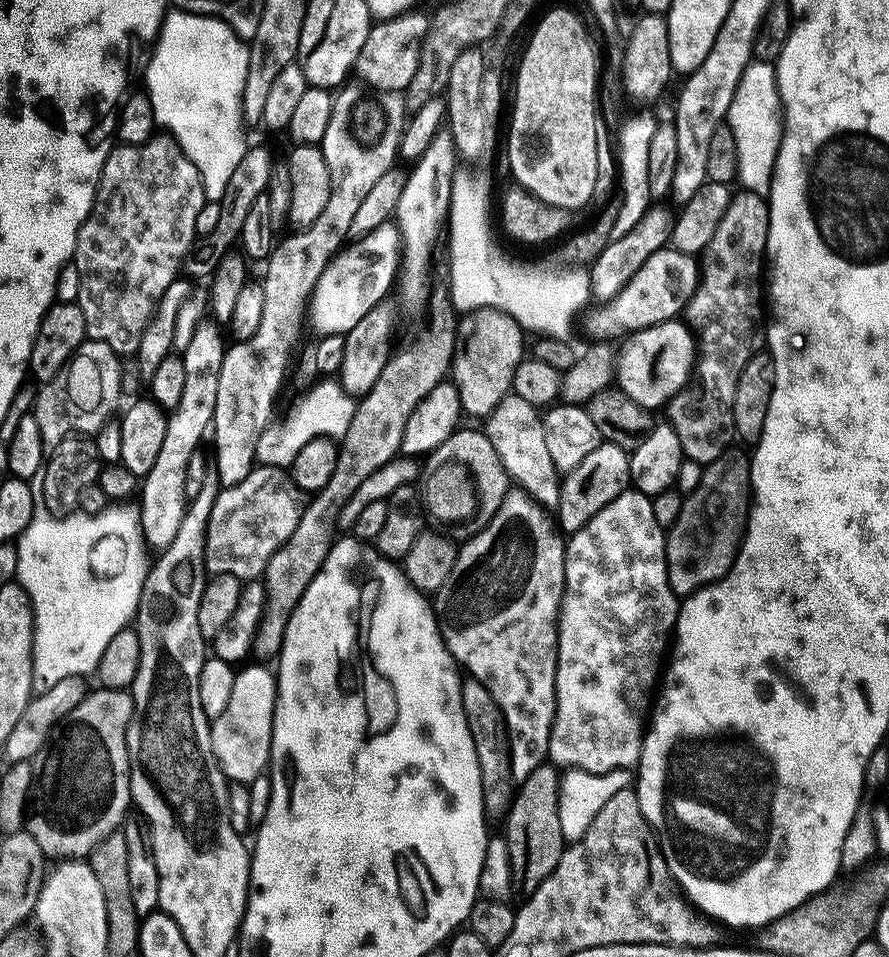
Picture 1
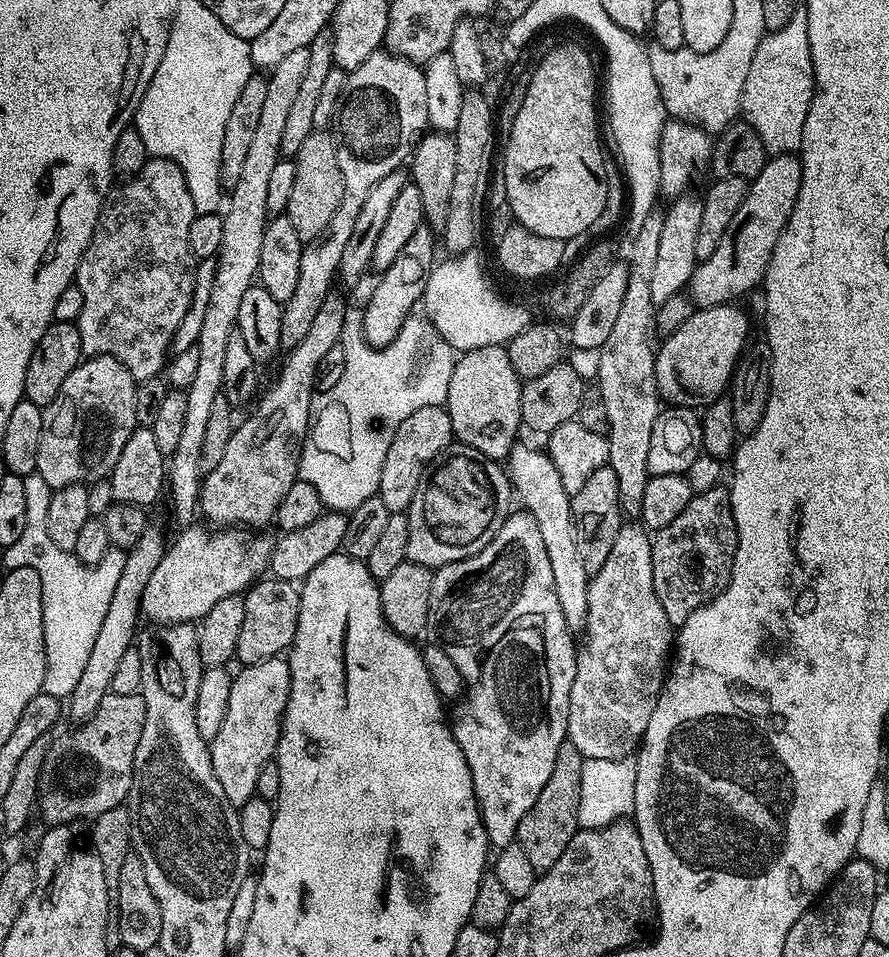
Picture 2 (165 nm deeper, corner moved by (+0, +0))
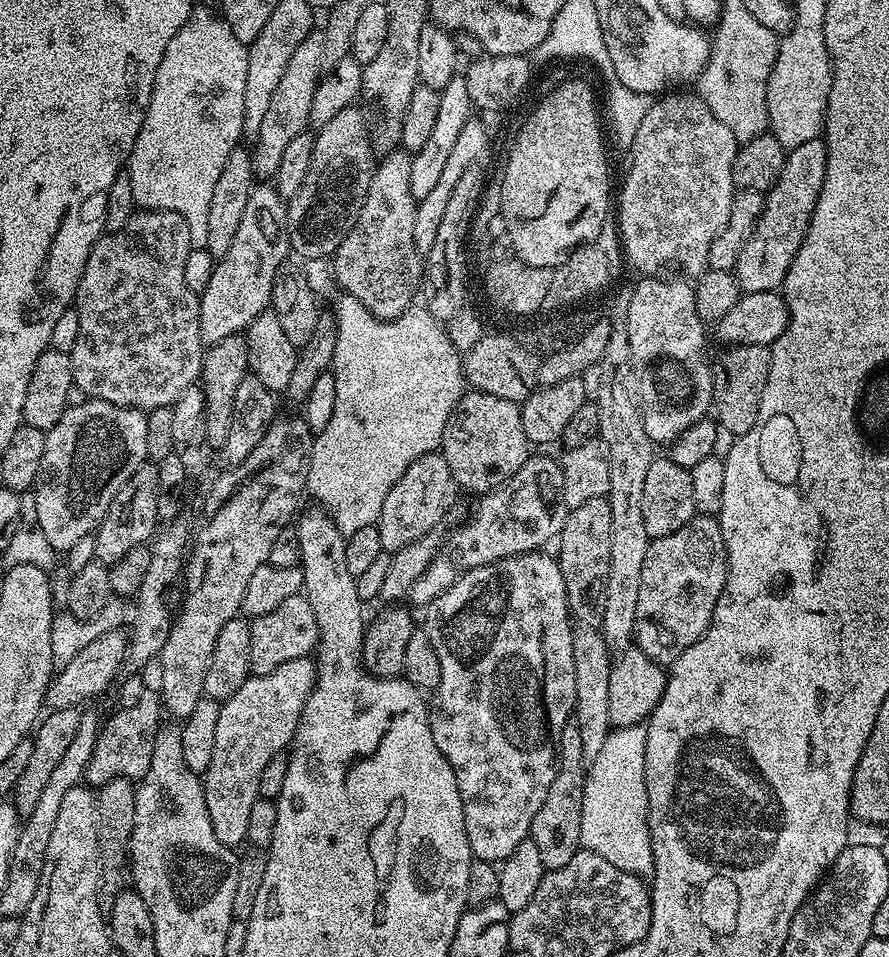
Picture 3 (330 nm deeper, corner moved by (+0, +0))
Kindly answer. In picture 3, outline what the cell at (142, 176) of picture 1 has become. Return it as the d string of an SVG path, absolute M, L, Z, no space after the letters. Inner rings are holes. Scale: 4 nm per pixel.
M149 208L138 210L117 232L105 231L86 258L84 273L76 291L74 307L78 314L78 342L71 350L72 382L88 398L97 398L127 408L151 410L166 408L187 387L200 378L206 345L200 340L198 314L200 297L186 286L186 258L194 247L190 226L177 212Z

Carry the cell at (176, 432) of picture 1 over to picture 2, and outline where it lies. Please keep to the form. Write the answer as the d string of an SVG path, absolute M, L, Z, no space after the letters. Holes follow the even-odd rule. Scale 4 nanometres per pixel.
M155 526L145 528L142 538L138 538L135 546L127 549L122 566L122 574L118 578L118 587L114 590L114 598L110 598L110 607L106 609L106 618L102 618L102 627L98 630L98 638L94 641L94 647L90 649L90 659L82 670L78 686L66 698L66 716L72 722L88 720L98 710L98 702L106 698L106 694L112 691L114 673L117 670L122 654L126 654L128 648L133 647L136 636L136 619L141 619L140 603L142 594L146 590L146 582L150 582L150 574L162 562L166 540Z

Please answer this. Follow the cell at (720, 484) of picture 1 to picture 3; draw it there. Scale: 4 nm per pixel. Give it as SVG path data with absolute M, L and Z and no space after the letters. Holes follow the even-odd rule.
M695 515L681 529L664 537L649 539L646 559L642 562L642 583L638 589L635 645L661 666L670 666L710 626L718 598L726 586L728 551L722 538L720 521L716 516Z

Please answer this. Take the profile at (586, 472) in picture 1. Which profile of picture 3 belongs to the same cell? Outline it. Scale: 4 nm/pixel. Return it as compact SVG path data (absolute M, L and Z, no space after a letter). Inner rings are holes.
M607 496L590 498L571 509L558 537L558 559L571 619L585 628L599 629L606 614L606 582L610 574L610 502Z

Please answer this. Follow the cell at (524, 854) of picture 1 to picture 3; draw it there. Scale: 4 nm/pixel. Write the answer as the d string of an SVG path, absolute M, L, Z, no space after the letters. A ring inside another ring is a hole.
M568 723L562 730L558 745L558 763L556 777L550 782L550 790L546 790L546 799L538 814L534 814L534 822L530 838L534 846L538 846L538 855L542 857L542 866L546 870L561 868L574 858L582 845L582 794L584 793L584 777L586 761L582 754L582 737L579 736L575 723Z

